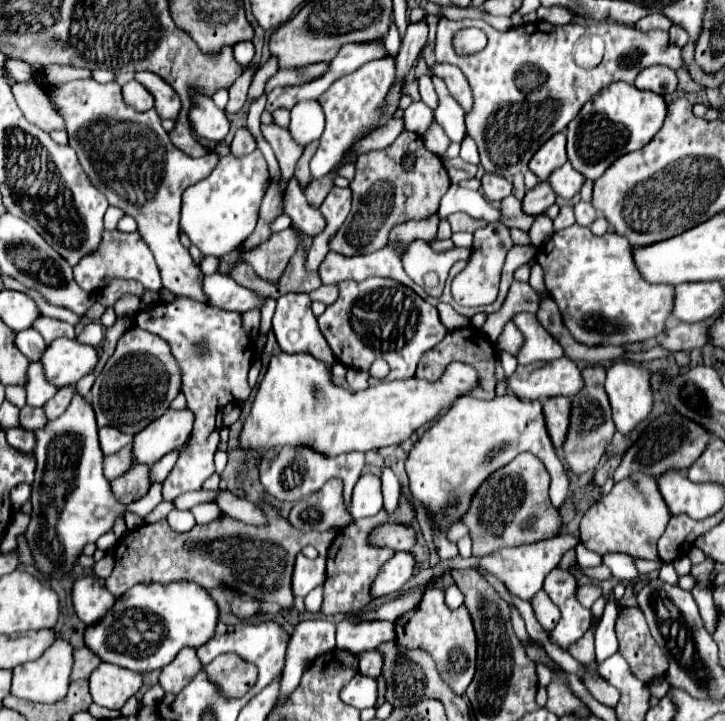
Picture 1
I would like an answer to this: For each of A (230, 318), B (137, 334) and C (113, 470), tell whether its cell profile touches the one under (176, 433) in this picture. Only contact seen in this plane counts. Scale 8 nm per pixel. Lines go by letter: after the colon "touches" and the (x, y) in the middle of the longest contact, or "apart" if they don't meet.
A: touches (193, 422)
B: touches (152, 421)
C: touches (132, 452)

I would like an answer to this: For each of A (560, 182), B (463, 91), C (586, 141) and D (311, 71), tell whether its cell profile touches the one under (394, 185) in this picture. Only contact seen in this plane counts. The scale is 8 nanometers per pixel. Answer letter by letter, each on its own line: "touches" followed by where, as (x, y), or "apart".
A: apart
B: apart
C: apart
D: apart

